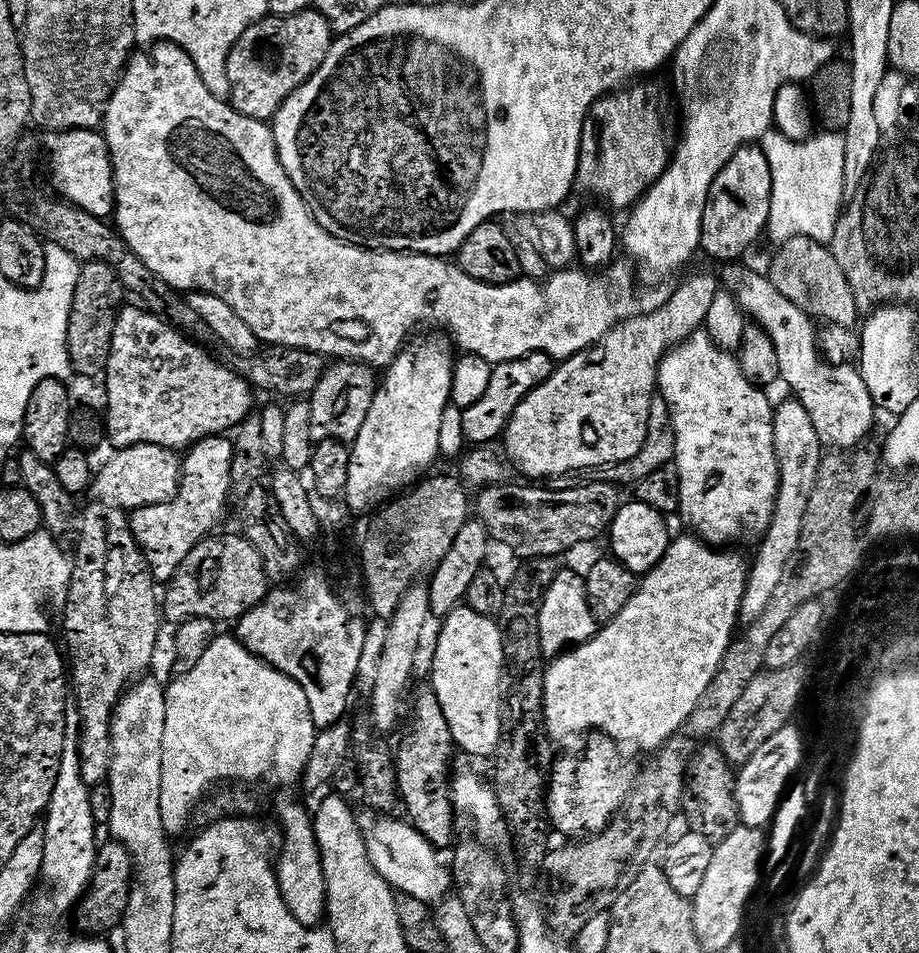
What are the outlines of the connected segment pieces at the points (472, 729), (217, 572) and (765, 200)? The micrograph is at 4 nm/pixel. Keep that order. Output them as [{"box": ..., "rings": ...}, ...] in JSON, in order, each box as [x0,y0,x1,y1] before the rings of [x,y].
[{"box":[430,606,504,757],"rings":[[[461,606],[454,609],[451,614],[443,617],[440,628],[440,637],[436,640],[436,653],[432,656],[432,681],[430,687],[432,693],[438,698],[438,706],[442,708],[442,714],[446,718],[446,722],[450,726],[450,734],[452,735],[453,745],[457,749],[460,748],[468,756],[488,756],[495,757],[496,747],[500,741],[500,679],[502,678],[502,670],[504,669],[504,655],[502,654],[502,634],[500,633],[500,625],[491,616],[482,616],[475,612],[473,608]]]},{"box":[162,535,270,625],"rings":[[[213,535],[206,538],[203,542],[196,545],[190,554],[178,566],[178,570],[168,581],[166,591],[162,596],[162,616],[169,624],[181,625],[187,620],[210,620],[221,622],[220,620],[232,620],[231,622],[240,621],[245,614],[254,610],[261,604],[270,591],[270,577],[264,572],[264,563],[260,555],[250,546],[250,542],[245,540],[243,535],[220,536]]]},{"box":[700,147,772,262],"rings":[[[763,147],[740,148],[726,162],[726,166],[714,178],[712,192],[708,195],[706,210],[702,214],[702,238],[700,246],[703,255],[713,256],[723,262],[739,261],[752,248],[757,247],[759,236],[765,235],[770,218],[772,197],[772,175],[770,162]]]}]

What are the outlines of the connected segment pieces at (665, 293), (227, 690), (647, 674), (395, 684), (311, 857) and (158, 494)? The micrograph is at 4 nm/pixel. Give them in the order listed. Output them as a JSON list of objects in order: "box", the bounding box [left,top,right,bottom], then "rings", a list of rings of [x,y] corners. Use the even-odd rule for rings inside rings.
[{"box":[102,42,670,370],"rings":[[[156,42],[151,46],[153,48],[149,52],[138,53],[137,51],[128,61],[127,68],[124,69],[123,76],[120,78],[119,87],[113,90],[112,97],[104,109],[102,135],[108,143],[108,153],[112,155],[112,174],[115,182],[114,226],[132,253],[151,273],[166,282],[171,290],[180,294],[202,292],[220,298],[242,318],[242,322],[250,327],[257,341],[263,345],[266,343],[270,344],[266,346],[275,346],[277,349],[320,353],[325,358],[331,358],[331,356],[336,356],[332,358],[347,358],[357,364],[367,364],[373,370],[384,370],[396,360],[405,345],[409,343],[413,335],[411,332],[425,324],[428,330],[439,330],[447,334],[451,343],[461,353],[482,358],[493,366],[518,358],[526,358],[535,352],[551,356],[553,361],[563,362],[598,343],[617,324],[635,316],[650,314],[658,310],[670,298],[669,289],[664,289],[664,286],[644,290],[648,292],[639,292],[636,289],[637,273],[633,269],[631,272],[626,265],[620,264],[621,262],[613,263],[595,274],[589,274],[584,270],[579,270],[580,272],[556,270],[543,282],[524,278],[511,284],[483,284],[467,276],[455,263],[439,256],[374,252],[343,243],[333,238],[328,231],[322,230],[310,215],[308,208],[304,205],[304,200],[290,182],[282,166],[271,127],[263,120],[255,120],[234,111],[231,103],[209,92],[194,62],[177,44]]]},{"box":[160,635,318,833],"rings":[[[217,635],[209,644],[206,654],[202,654],[198,666],[177,675],[167,685],[164,697],[166,730],[162,738],[160,814],[165,833],[180,832],[187,826],[196,803],[198,808],[201,801],[213,791],[212,784],[224,786],[235,782],[240,786],[256,786],[252,784],[259,780],[264,784],[292,784],[303,777],[318,735],[310,718],[306,694],[290,677],[276,672],[256,656],[251,656],[235,635]]]},{"box":[543,535,749,754],"rings":[[[695,535],[680,536],[671,541],[658,566],[653,572],[647,573],[635,585],[632,597],[628,604],[617,617],[605,623],[597,631],[596,636],[585,644],[579,645],[553,659],[547,665],[544,673],[544,715],[543,723],[548,724],[556,732],[594,732],[593,734],[603,734],[613,741],[633,740],[640,744],[640,748],[649,754],[655,753],[664,747],[664,743],[672,739],[683,729],[686,718],[694,714],[694,706],[698,706],[698,698],[706,694],[706,686],[714,682],[714,674],[718,674],[718,666],[722,666],[722,658],[726,658],[728,648],[731,646],[734,637],[737,635],[738,621],[740,619],[740,607],[744,591],[748,585],[749,565],[744,564],[744,560],[739,556],[736,550],[717,550],[703,542]]]},{"box":[370,586,430,733],"rings":[[[417,586],[407,592],[398,602],[398,610],[387,621],[388,633],[384,636],[384,649],[380,652],[380,661],[376,664],[376,677],[372,680],[372,716],[370,723],[377,733],[392,732],[400,720],[400,703],[408,692],[408,683],[412,680],[412,671],[416,668],[416,655],[420,652],[420,643],[424,640],[424,631],[428,628],[430,594],[427,587]]]},{"box":[275,804,328,930],"rings":[[[284,804],[280,808],[280,824],[284,827],[284,845],[279,845],[278,859],[275,861],[276,884],[280,888],[280,897],[284,899],[284,905],[288,908],[293,919],[297,921],[303,928],[309,930],[315,929],[316,924],[325,919],[326,901],[328,899],[328,891],[324,885],[324,871],[322,870],[322,862],[320,861],[320,851],[318,850],[318,842],[316,841],[316,826],[313,817],[300,804]]]},{"box":[90,444,182,510],"rings":[[[149,444],[140,447],[123,448],[115,453],[109,464],[99,465],[95,473],[90,489],[91,495],[96,495],[95,499],[107,508],[118,508],[121,510],[135,510],[137,508],[149,508],[155,504],[167,504],[176,496],[180,488],[180,477],[182,475],[182,460],[175,451],[155,448]]]}]

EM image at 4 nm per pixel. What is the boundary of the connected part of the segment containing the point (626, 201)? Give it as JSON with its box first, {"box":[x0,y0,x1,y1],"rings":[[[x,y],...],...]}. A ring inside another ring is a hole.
{"box":[576,88,670,210],"rings":[[[632,88],[629,92],[624,91],[617,90],[597,100],[596,105],[588,112],[588,117],[584,119],[576,170],[576,188],[597,196],[601,205],[609,204],[604,205],[609,209],[628,210],[640,203],[640,199],[656,185],[658,178],[668,169],[670,144],[668,148],[668,132],[664,129],[663,118],[654,109],[648,108],[647,90]]]}

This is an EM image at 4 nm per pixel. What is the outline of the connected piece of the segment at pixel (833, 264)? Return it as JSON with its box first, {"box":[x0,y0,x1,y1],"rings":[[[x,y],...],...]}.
{"box":[768,238,862,329],"rings":[[[790,238],[790,242],[779,245],[772,257],[772,269],[768,279],[778,286],[784,297],[790,298],[798,310],[823,322],[825,325],[839,328],[855,329],[862,313],[854,302],[854,294],[850,284],[846,282],[846,274],[832,257],[831,247],[814,242],[810,238]]]}

